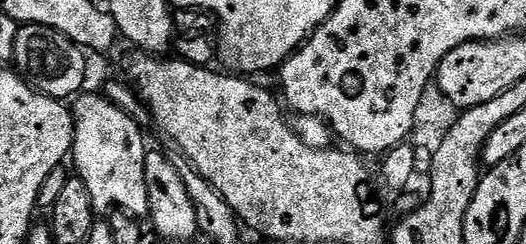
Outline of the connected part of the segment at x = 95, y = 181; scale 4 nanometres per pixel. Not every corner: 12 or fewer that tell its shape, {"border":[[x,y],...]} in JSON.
{"border":[[73,102],[73,172],[95,214],[149,218],[143,127]]}

